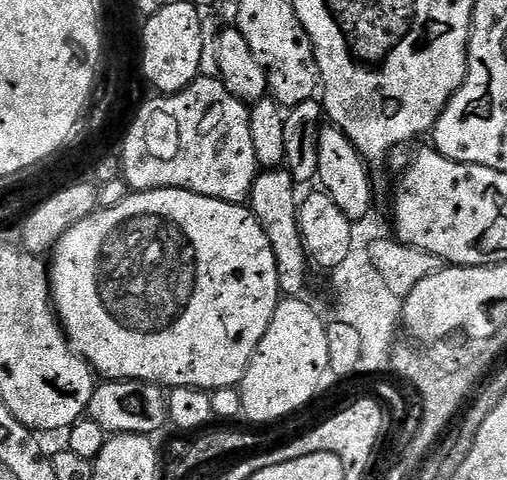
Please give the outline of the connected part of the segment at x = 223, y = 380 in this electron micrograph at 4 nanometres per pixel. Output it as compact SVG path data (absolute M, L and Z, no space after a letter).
M159 189L130 193L114 207L93 211L83 221L71 225L54 243L49 268L49 289L53 293L53 306L61 329L77 354L82 355L102 380L134 379L156 383L158 387L194 387L210 393L224 387L237 387L247 373L251 357L275 317L275 309L283 296L279 289L279 273L275 269L275 253L271 253L271 241L259 225L248 206L212 199L183 189Z

